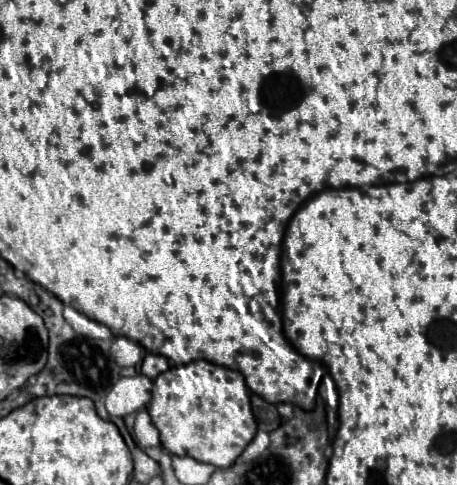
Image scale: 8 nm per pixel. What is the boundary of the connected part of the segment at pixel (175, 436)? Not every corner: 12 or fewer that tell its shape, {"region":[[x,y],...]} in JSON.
{"region":[[204,359],[154,379],[166,451],[234,465],[256,435],[240,371]]}

